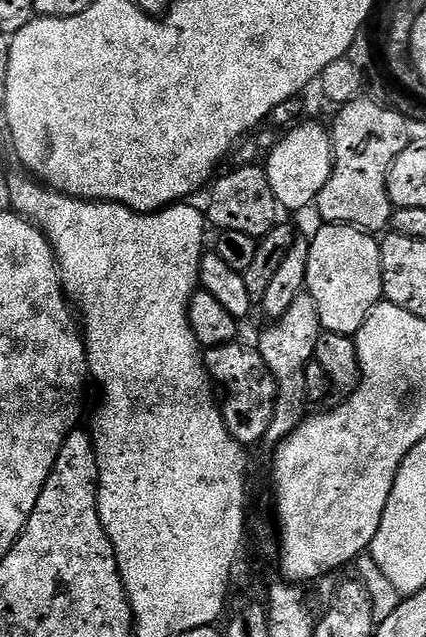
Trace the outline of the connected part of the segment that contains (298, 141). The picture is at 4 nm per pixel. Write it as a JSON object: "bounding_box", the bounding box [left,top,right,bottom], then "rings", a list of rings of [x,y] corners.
{"bounding_box":[264,123,333,211],"rings":[[[305,123],[286,130],[285,135],[273,147],[269,163],[264,164],[267,177],[271,181],[271,193],[275,193],[278,204],[289,211],[312,208],[317,195],[327,185],[327,177],[333,172],[333,141],[328,130],[317,123]]]}

